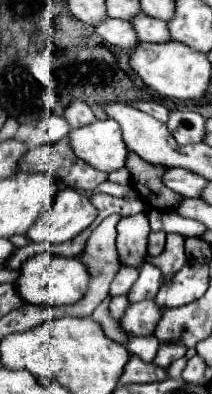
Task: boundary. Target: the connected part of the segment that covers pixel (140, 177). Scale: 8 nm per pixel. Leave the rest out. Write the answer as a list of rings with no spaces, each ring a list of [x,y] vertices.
[[[130,152],[126,168],[132,174],[132,188],[150,206],[160,208],[160,210],[174,210],[176,204],[182,200],[176,192],[172,192],[164,186],[164,182],[162,182],[164,168],[152,166],[152,164],[140,160],[140,156],[136,156],[134,152]]]

